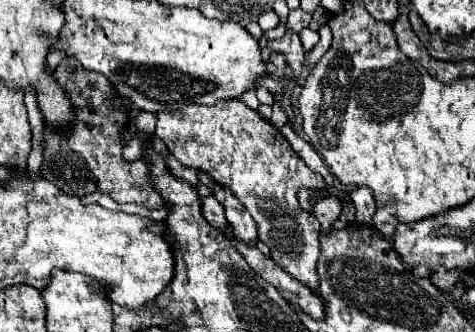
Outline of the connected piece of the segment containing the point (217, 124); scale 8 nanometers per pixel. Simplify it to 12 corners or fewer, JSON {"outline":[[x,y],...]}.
{"outline":[[240,101],[158,113],[186,167],[242,201],[272,259],[316,289],[326,187]]}

